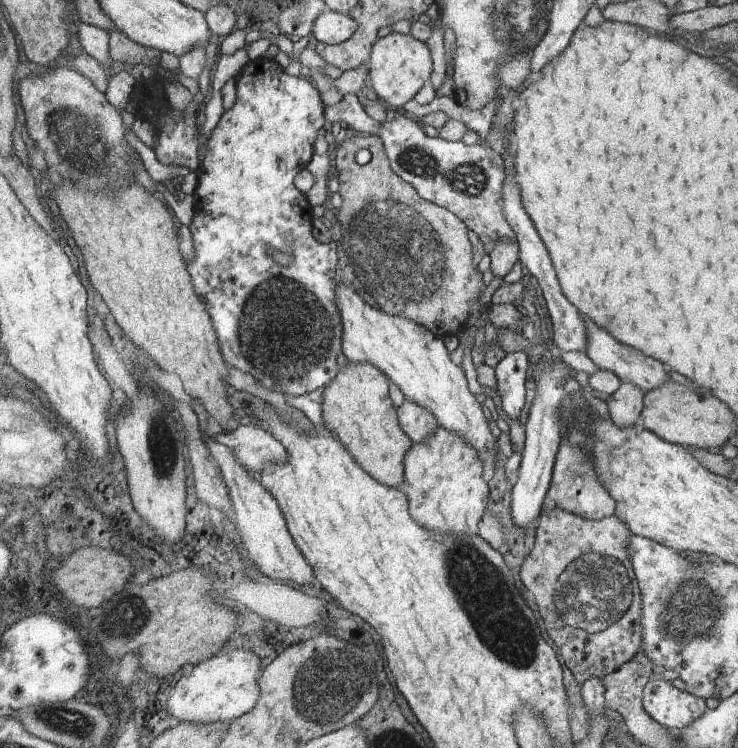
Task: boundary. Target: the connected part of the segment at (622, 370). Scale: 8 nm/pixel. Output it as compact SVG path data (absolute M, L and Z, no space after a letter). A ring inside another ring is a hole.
M585 317L584 319L588 334L587 356L599 368L615 372L617 376L620 376L623 383L633 382L633 384L643 388L646 393L666 384L669 380L669 372L665 370L665 366L661 362L657 362L653 358L647 358L639 350L635 350L635 348L631 348L631 346L621 342L619 338L609 334L605 328L597 326L591 318Z

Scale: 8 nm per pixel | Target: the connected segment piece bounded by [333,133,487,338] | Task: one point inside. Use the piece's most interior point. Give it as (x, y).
(435, 282)

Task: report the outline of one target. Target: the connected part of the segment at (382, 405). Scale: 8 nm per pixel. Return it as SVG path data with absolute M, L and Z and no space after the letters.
M348 362L324 390L323 421L329 430L348 447L356 459L373 478L387 486L406 485L405 458L414 442L400 424L400 415L389 398L391 380L383 370L371 362Z

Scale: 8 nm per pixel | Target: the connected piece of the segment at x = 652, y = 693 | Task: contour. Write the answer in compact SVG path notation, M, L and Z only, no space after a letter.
M663 679L649 681L644 688L644 705L657 722L674 732L693 724L708 711L704 698Z

